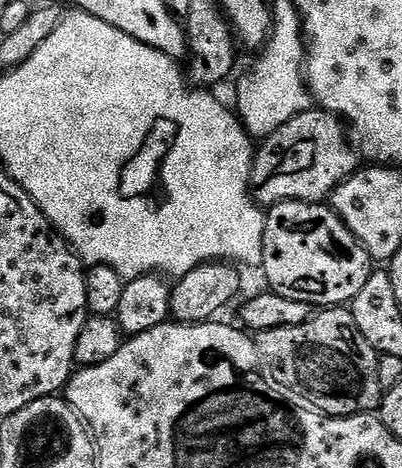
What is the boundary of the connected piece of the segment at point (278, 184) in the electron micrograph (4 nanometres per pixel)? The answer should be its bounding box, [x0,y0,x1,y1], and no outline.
[250,110,360,206]

